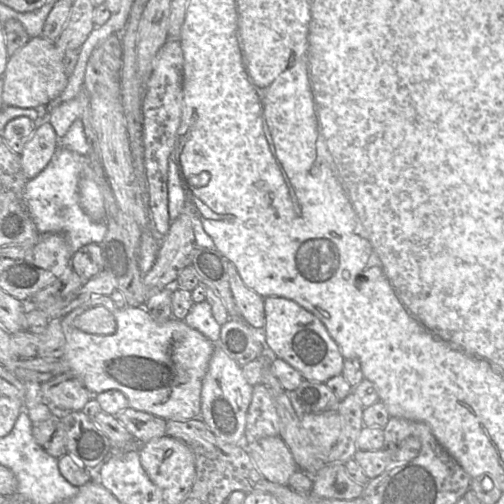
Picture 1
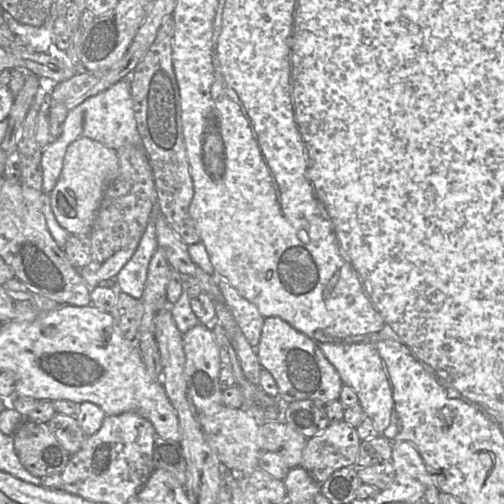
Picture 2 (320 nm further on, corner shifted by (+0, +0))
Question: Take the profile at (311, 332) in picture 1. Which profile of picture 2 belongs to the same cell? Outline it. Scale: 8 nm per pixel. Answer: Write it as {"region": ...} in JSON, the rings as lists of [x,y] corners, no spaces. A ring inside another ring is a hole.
{"region":[[[277,316],[264,319],[261,336],[255,347],[260,365],[268,370],[279,389],[279,399],[287,405],[293,401],[310,399],[327,404],[340,397],[343,381],[320,347],[307,335],[293,328]]]}

